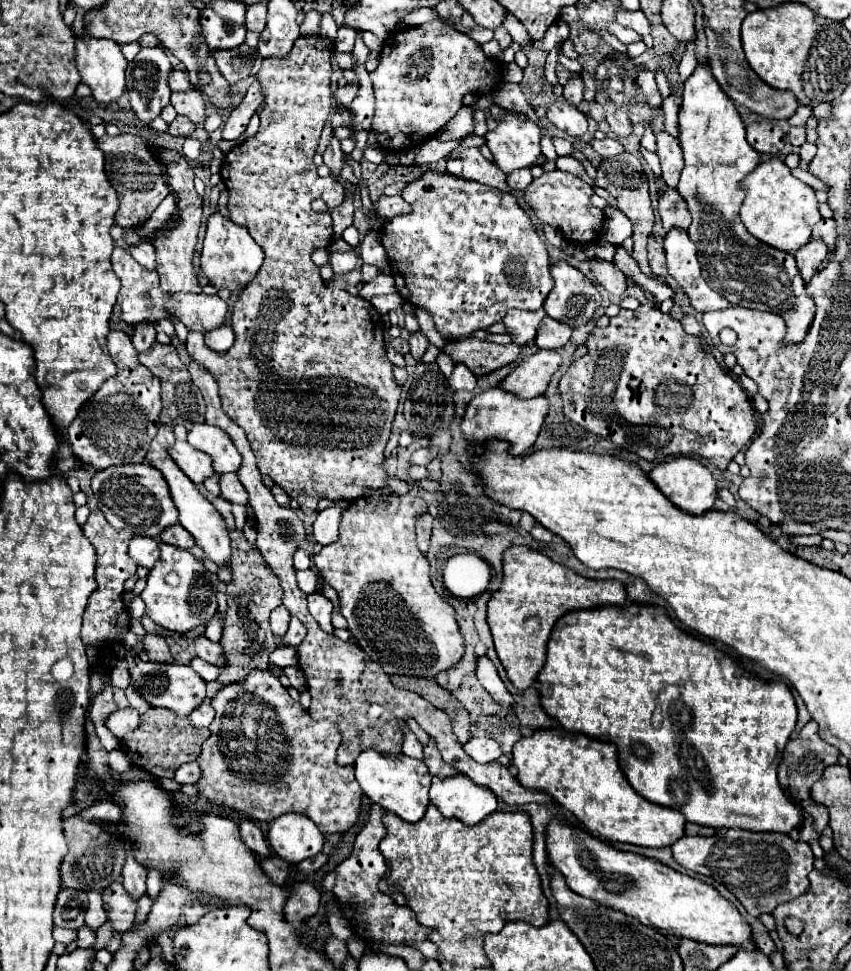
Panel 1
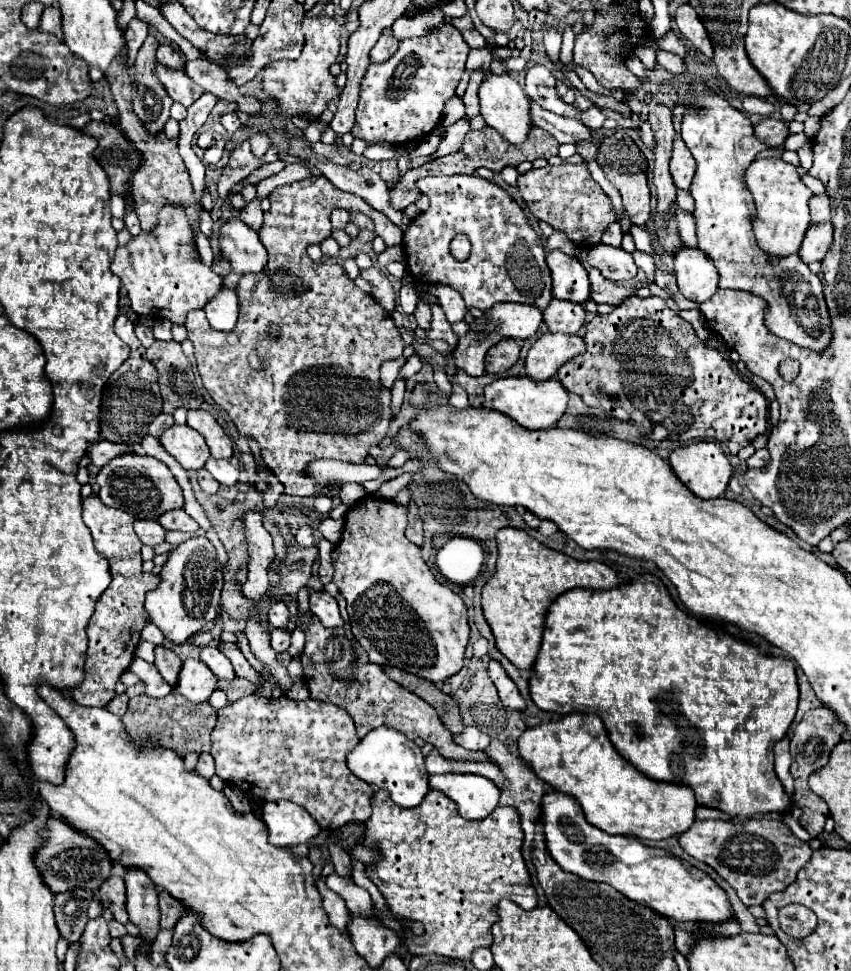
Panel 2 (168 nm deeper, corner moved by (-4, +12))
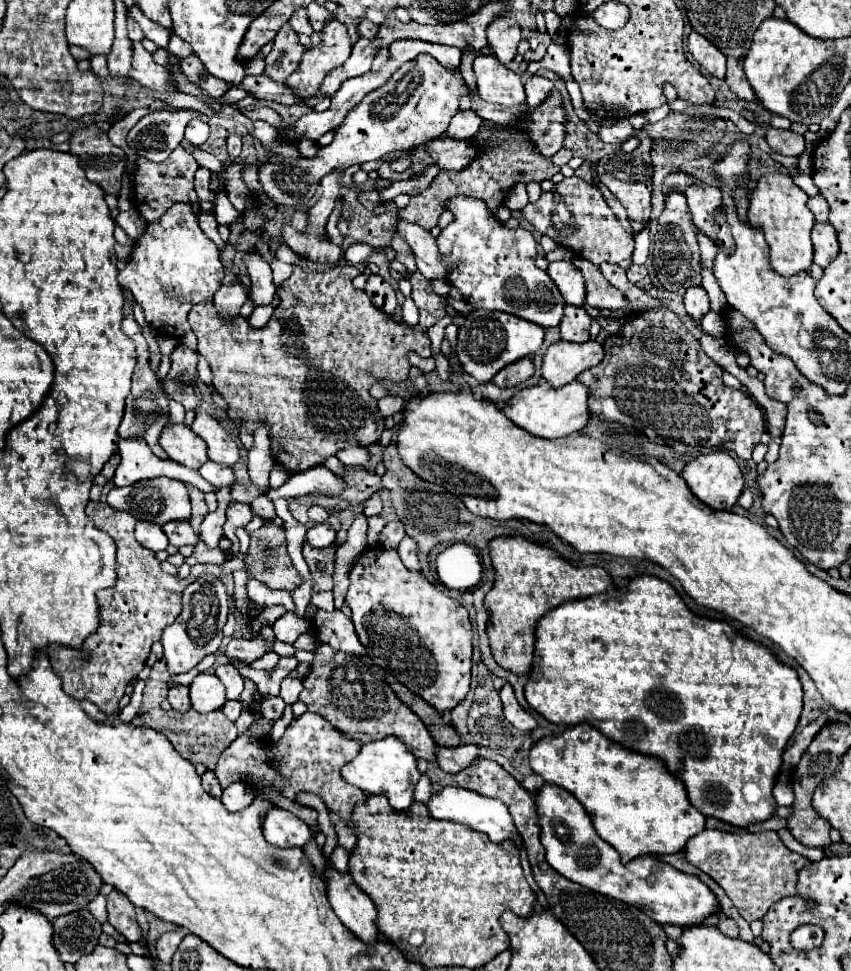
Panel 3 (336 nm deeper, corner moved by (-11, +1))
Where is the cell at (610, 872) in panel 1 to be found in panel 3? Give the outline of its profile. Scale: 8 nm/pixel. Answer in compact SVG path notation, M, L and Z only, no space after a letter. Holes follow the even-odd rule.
M544 784L538 790L534 802L540 824L540 840L546 848L546 860L568 880L602 896L636 906L658 924L692 926L700 924L718 910L716 896L696 876L678 872L670 864L658 862L652 856L640 856L628 864L622 864L618 852L598 836L590 816L570 792L554 784Z

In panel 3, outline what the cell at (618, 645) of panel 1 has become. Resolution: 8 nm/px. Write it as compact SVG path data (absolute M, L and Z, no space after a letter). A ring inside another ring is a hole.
M650 574L634 576L630 580L630 586L626 588L626 594L622 598L610 598L606 600L606 594L574 600L574 602L564 602L552 612L544 614L538 624L536 624L536 644L534 644L534 660L532 660L532 670L528 676L528 682L524 686L524 696L528 704L542 714L546 720L554 724L566 724L566 726L576 726L576 724L590 724L598 728L604 736L610 740L664 760L668 764L668 770L684 782L688 800L694 808L698 808L704 816L712 816L718 820L724 820L732 826L746 828L750 822L762 822L770 816L774 816L776 802L772 796L772 786L776 780L776 774L782 764L782 752L792 736L800 712L802 712L802 686L798 680L798 674L794 668L782 664L768 647L760 642L752 642L744 634L736 632L730 624L719 622L720 620L702 617L684 604L684 600L678 596L678 592L666 582Z

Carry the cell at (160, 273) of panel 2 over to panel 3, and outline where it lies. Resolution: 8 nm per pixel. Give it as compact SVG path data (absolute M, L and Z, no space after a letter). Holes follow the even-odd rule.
M176 202L162 218L158 218L156 222L150 222L144 236L136 242L132 256L128 260L128 266L118 272L118 282L122 288L128 288L136 302L142 306L146 322L156 328L158 332L162 332L164 336L184 336L186 332L190 332L190 324L188 324L188 312L194 304L208 300L214 296L214 292L222 286L222 278L224 278L224 266L220 262L220 252L216 248L216 244L200 230L198 226L198 218L192 210L190 204L186 202Z

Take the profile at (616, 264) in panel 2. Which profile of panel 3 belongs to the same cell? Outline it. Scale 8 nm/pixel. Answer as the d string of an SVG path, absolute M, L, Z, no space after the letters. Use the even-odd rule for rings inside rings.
M630 264L630 268L626 270L626 276L632 284L640 284L646 278L646 266L638 266L638 264Z

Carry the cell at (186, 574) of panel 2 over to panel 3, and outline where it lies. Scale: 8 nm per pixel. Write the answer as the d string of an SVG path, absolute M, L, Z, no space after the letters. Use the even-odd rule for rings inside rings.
M198 580L184 590L184 610L178 620L164 630L162 646L164 646L164 660L172 674L182 674L192 670L204 656L216 654L220 642L224 638L222 628L228 618L228 600L226 588L220 580Z

